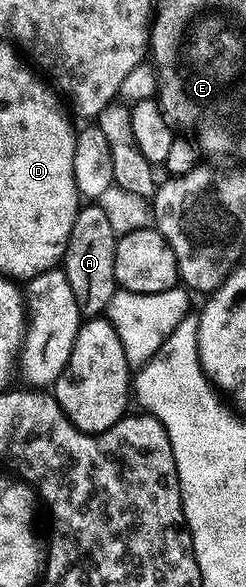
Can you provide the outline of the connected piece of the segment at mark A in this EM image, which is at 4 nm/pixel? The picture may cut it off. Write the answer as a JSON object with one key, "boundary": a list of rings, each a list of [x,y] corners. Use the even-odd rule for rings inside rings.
{"boundary":[[[89,203],[85,206],[78,210],[71,233],[68,234],[67,249],[61,262],[61,269],[71,284],[71,291],[81,316],[86,319],[102,316],[117,290],[114,255],[118,236],[97,203]]]}

